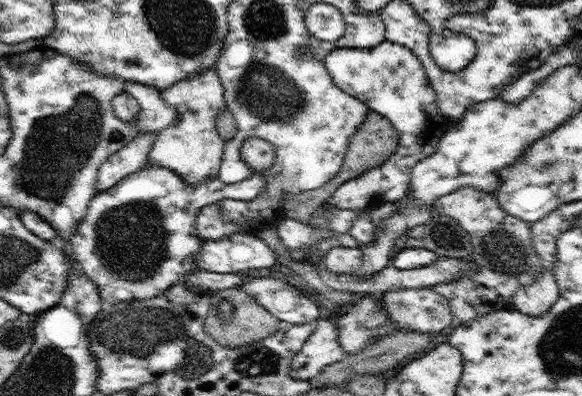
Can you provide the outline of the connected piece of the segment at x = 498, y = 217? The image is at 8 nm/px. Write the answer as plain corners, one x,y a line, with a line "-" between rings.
472,187
461,188
440,197
432,203
432,209
436,213
440,213
441,216
452,217
457,223
460,223
469,234
473,246
473,253
470,257
476,265
476,272
461,276
458,280
440,283
432,287
449,300
452,313
462,322
510,308
525,315
532,315
532,317
544,315
551,309
551,306
557,301
559,286
551,268
546,267
544,262
539,259
539,255
535,253
530,224
504,211
493,193
490,194

